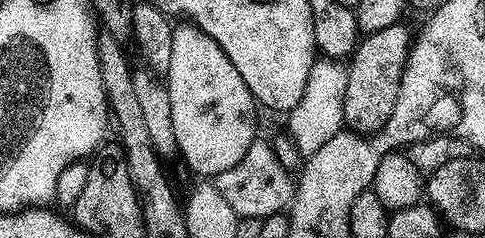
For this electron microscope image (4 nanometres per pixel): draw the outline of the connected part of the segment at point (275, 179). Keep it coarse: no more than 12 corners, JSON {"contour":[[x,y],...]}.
{"contour":[[257,138],[212,181],[239,217],[283,213],[294,178]]}

